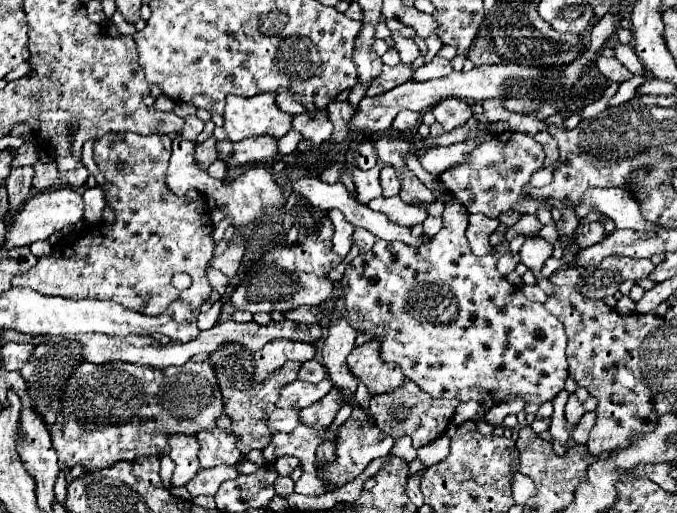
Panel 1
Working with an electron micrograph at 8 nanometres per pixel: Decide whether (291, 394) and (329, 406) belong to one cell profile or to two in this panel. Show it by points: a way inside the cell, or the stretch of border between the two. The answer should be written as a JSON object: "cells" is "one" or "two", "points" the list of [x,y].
{"cells":"two","points":[[301,410],[306,407],[311,407],[320,399],[323,399],[333,388]]}

